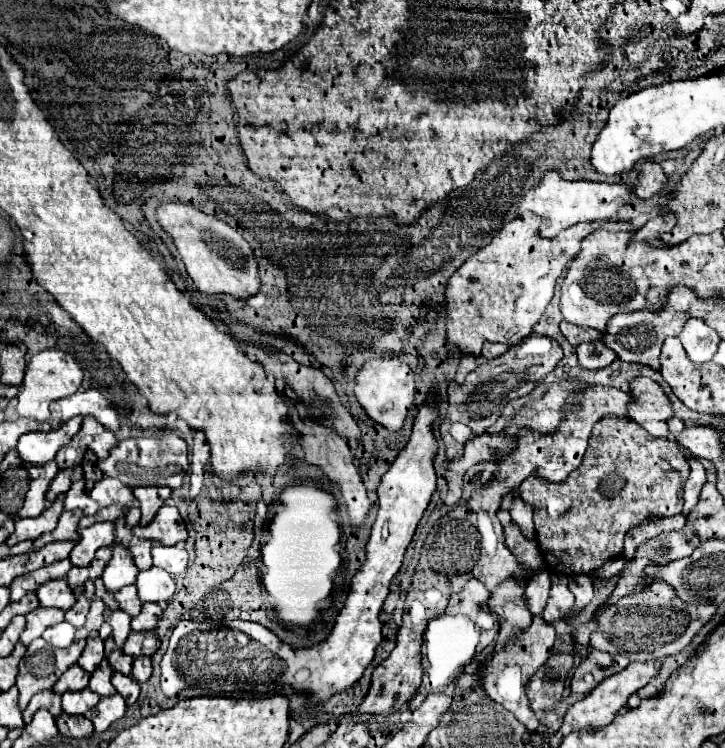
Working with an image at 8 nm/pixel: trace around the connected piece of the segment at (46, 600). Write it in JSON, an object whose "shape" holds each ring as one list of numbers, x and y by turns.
{"shape":[[50,580,50,582,42,584,36,590,36,596,38,596,38,602,42,608,60,608,64,612,70,610,72,604,76,602,66,580]]}

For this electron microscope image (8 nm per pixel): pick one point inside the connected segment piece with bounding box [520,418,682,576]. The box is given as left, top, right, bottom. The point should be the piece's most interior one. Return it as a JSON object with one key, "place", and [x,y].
{"place":[580,523]}

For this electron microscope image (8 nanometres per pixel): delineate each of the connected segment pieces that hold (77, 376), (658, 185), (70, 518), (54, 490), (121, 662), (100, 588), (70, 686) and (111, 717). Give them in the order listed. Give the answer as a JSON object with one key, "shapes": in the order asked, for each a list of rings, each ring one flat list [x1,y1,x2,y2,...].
{"shapes":[[[48,348,48,350,42,350,40,354,32,356,32,360,30,360,30,364,26,368,22,390,18,394,18,406,16,406,18,416,32,418,32,420,38,420,38,422,48,420,50,418,50,412,48,412,50,402,72,396,80,388,82,376,84,374,82,374,80,366,76,364,76,360,68,352]],[[646,162,640,174,640,184,636,186,636,196,640,200,650,200,652,196,664,190,666,182,668,182,668,176,664,174,662,166,658,166,656,162]],[[62,512,56,530,40,536,34,542,34,548,38,550,38,548,44,548,50,542,60,542,60,540,72,540,72,542,76,542,78,540,78,520,82,518,82,512,80,512,80,516,74,516,74,514,78,514,78,512]],[[74,466,74,468,68,468,68,470,60,470,56,474,56,478,52,480,48,492,46,492,46,500,52,502,58,494,68,492,68,488,72,486,72,482,76,482,80,478,82,478,82,466]],[[106,638,106,660,112,664,112,670,114,672,120,672,120,674,124,674,124,676,130,676,130,672,132,672,132,656,128,656,128,654,124,654,120,648,116,648,116,644,114,644,114,640,112,638]],[[98,578,96,582,96,598,100,598,104,604,106,604,106,608,110,608,110,610,118,610,118,604,116,604,116,600,114,600,114,596,104,588,104,584,102,584,102,580]],[[72,666,68,668,68,672,64,672,64,676,60,676,60,680,54,684,54,692,56,694,64,694,64,692,80,692,88,686,90,674,84,672,80,666]],[[120,694,100,698,96,708,92,708,92,712,90,712,90,720,94,724,94,730,96,732,108,730,112,722,116,722,116,720,120,720,124,716,124,712,126,712,126,704,124,704]]]}

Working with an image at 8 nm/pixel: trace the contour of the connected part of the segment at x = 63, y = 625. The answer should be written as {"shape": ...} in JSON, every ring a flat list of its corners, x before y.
{"shape":[[60,622,60,624,54,624,52,628,48,628,42,638,52,644,54,648,68,648,74,640,74,634,76,634,76,628,68,622]]}

